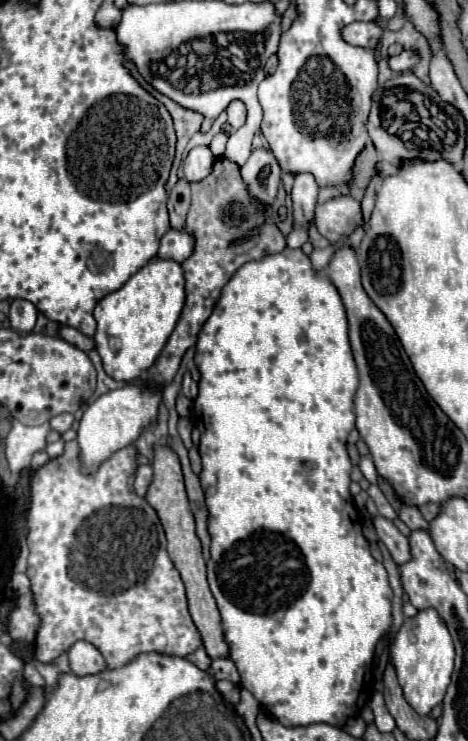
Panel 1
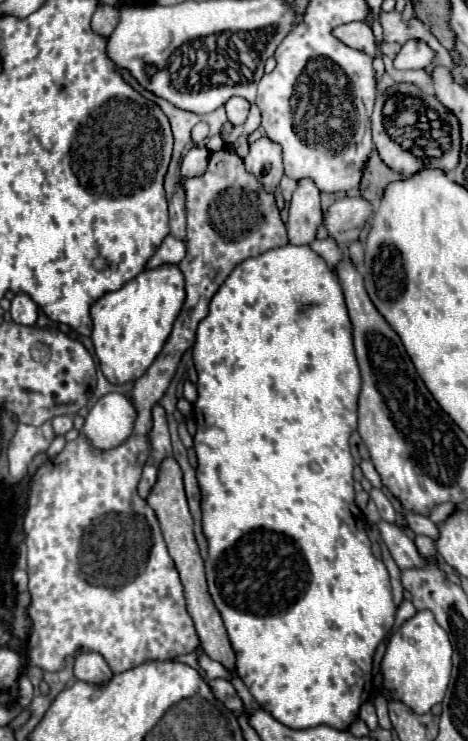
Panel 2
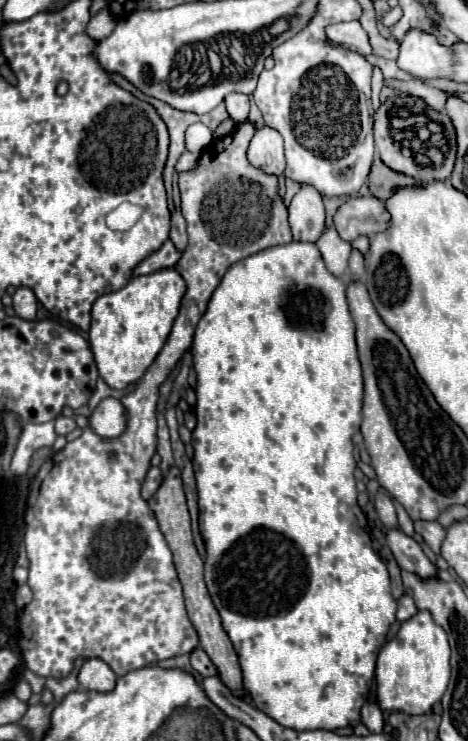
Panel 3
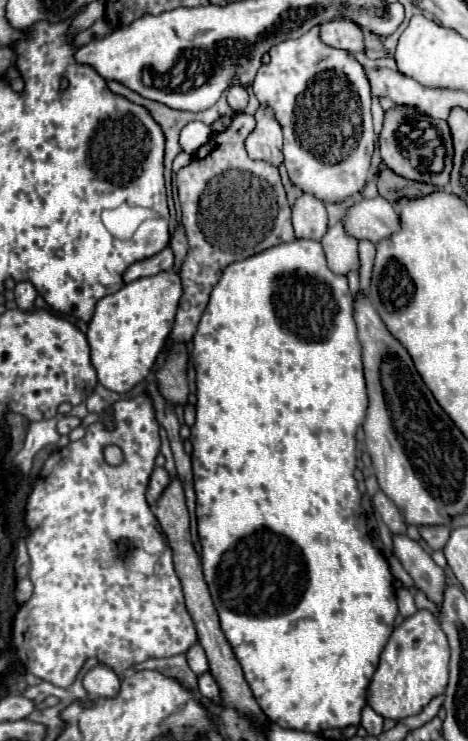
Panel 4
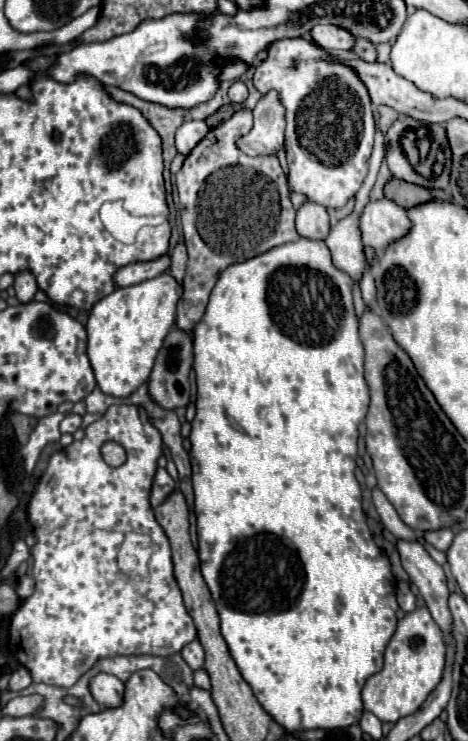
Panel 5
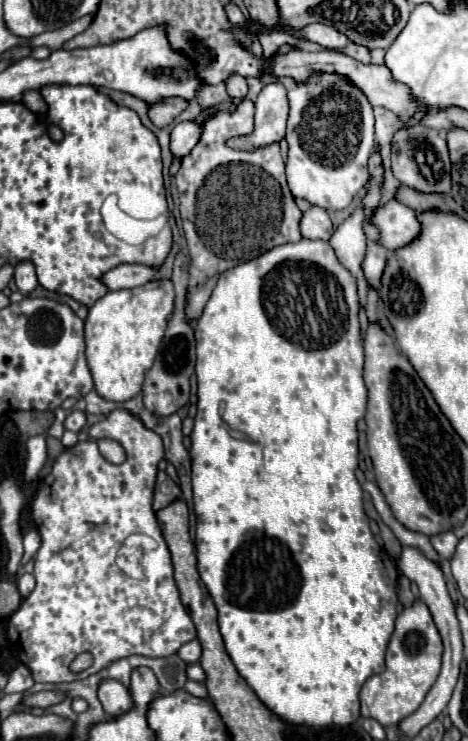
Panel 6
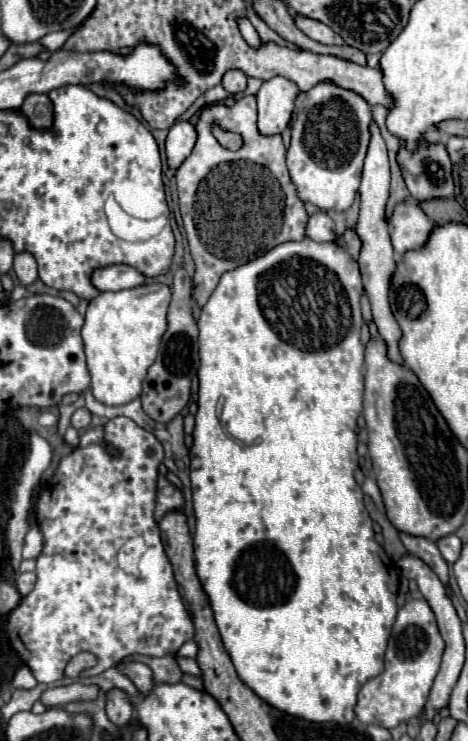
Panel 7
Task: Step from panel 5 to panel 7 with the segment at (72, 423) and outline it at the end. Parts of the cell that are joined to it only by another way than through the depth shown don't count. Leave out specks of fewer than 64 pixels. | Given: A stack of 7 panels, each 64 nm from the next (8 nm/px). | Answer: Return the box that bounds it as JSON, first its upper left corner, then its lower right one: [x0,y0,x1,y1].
[72,408,92,430]

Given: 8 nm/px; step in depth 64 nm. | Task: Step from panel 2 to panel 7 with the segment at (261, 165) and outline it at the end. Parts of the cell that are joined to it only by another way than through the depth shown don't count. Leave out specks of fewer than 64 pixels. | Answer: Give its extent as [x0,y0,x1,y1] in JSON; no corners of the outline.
[212,76,300,150]

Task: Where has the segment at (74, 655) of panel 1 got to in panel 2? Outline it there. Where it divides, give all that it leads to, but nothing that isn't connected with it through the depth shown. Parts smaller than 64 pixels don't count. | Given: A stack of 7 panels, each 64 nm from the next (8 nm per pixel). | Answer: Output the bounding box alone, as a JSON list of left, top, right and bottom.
[74,652,112,684]

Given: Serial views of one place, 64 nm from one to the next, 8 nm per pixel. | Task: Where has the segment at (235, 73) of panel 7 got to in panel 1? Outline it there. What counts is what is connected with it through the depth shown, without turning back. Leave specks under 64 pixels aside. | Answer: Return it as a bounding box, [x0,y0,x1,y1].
[226,100,246,128]

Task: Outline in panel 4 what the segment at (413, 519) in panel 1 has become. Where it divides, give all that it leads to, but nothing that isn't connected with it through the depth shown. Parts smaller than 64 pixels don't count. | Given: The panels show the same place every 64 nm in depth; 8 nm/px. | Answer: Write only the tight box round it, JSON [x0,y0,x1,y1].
[420,526,450,550]

